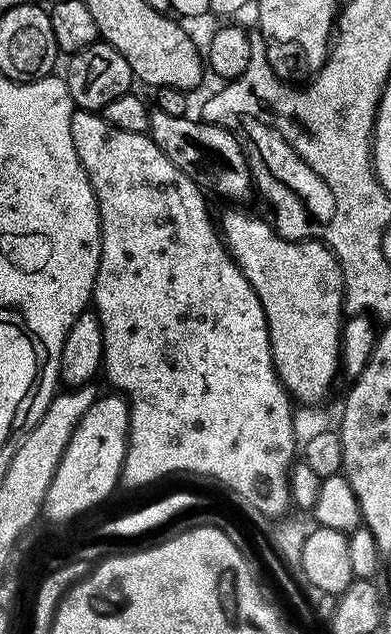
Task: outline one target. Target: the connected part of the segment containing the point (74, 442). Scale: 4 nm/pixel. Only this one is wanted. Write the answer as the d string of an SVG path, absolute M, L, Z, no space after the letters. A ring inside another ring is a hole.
M111 395L115 397L96 396L94 403L85 411L81 423L73 431L65 451L61 455L61 463L57 463L57 471L53 475L53 483L49 483L47 498L43 500L43 510L52 515L68 515L89 511L102 506L103 501L118 486L123 471L123 460L127 458L127 443L131 431L131 406L126 397L122 395Z

